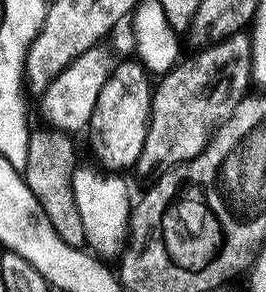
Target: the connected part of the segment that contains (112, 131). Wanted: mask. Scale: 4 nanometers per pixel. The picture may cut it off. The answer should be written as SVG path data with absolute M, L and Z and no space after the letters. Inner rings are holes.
M139 61L120 63L111 68L106 85L102 85L102 93L98 93L98 101L94 105L94 113L86 128L86 136L92 142L92 151L96 154L95 162L105 172L124 173L135 168L138 157L142 153L142 145L146 141L148 118L152 112L153 88L148 87L149 72Z

